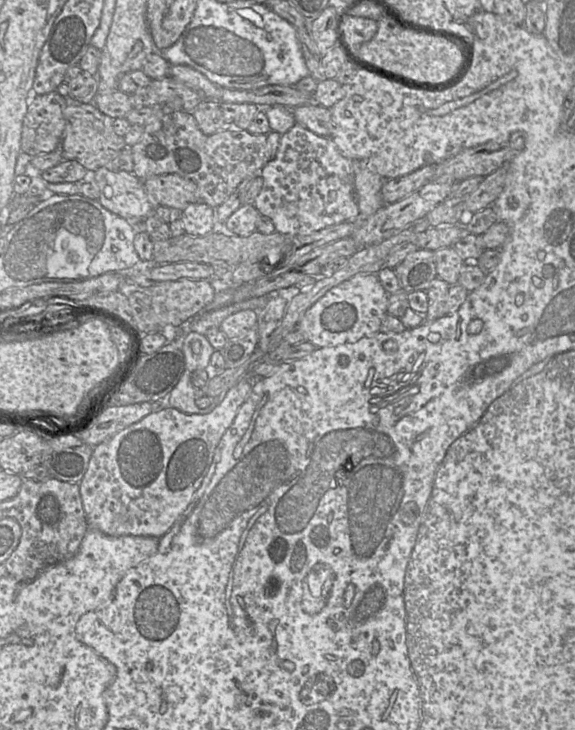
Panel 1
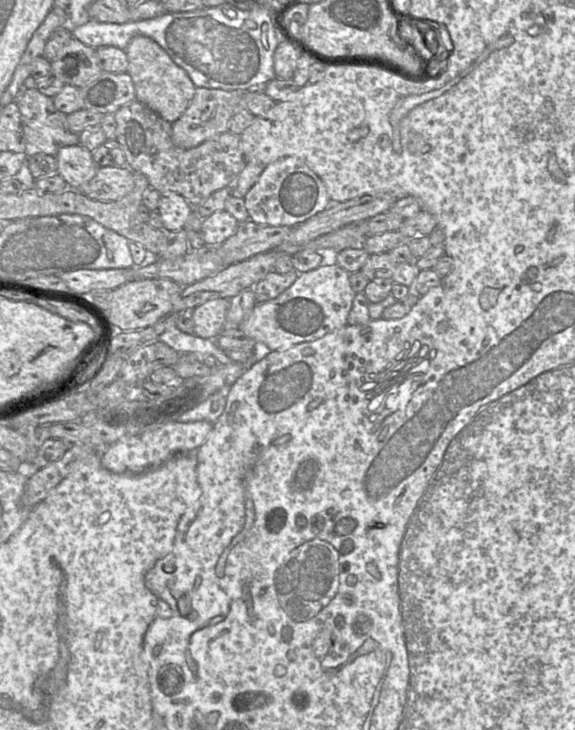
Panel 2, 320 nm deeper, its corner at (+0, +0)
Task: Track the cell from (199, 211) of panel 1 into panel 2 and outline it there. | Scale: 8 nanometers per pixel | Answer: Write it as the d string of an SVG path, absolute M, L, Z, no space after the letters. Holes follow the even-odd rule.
M175 192L161 193L158 212L165 231L183 230L188 216L194 210L192 205Z

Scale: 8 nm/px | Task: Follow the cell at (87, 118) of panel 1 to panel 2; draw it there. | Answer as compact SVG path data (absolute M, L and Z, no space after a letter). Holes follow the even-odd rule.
M21 87L13 102L20 112L27 157L39 153L56 156L61 148L79 144L78 134L67 128L67 115L55 108L53 98L37 89Z

